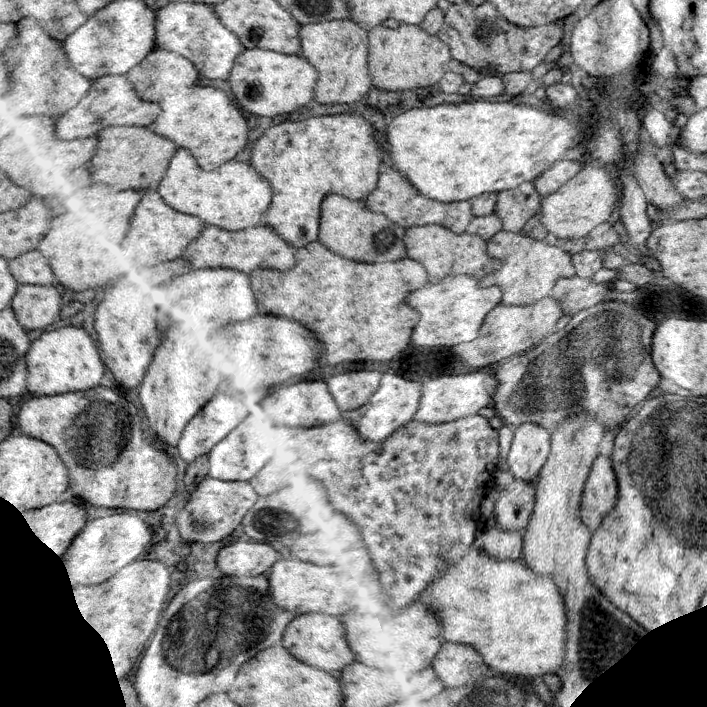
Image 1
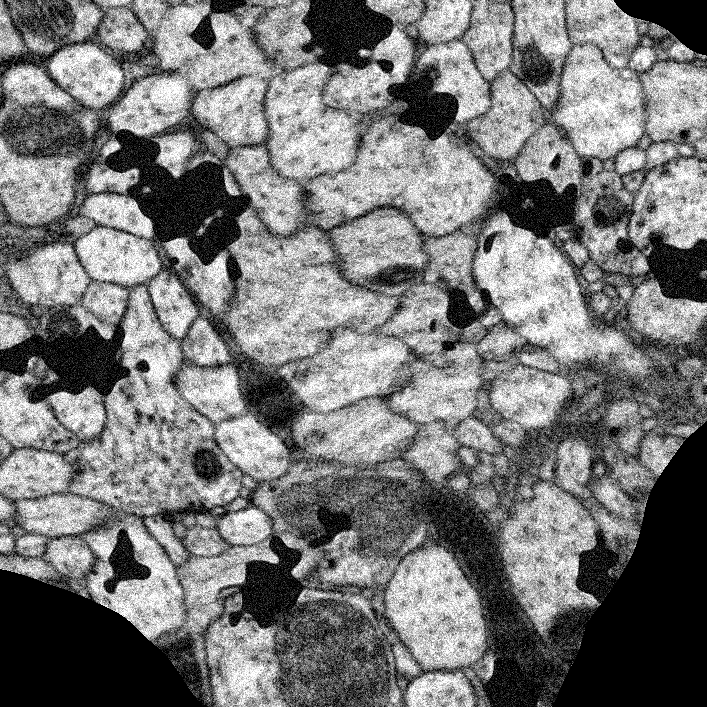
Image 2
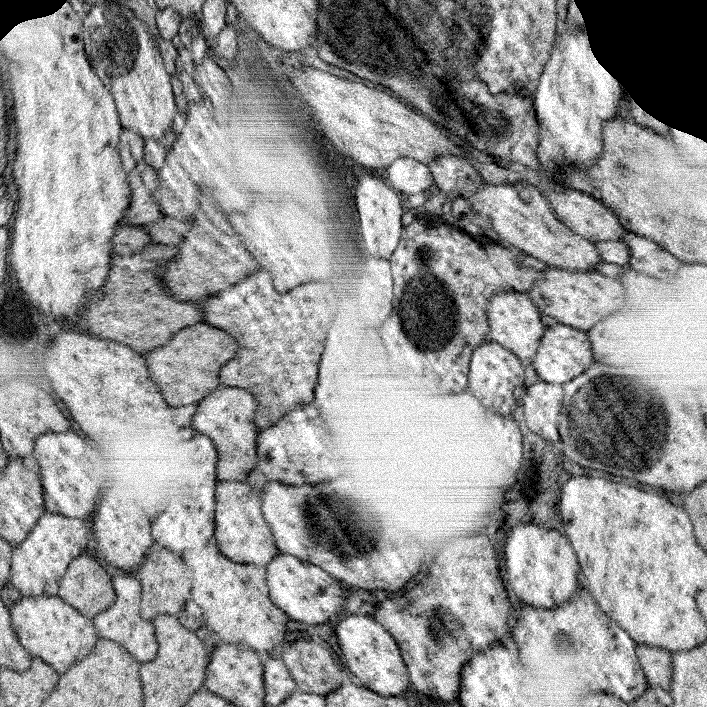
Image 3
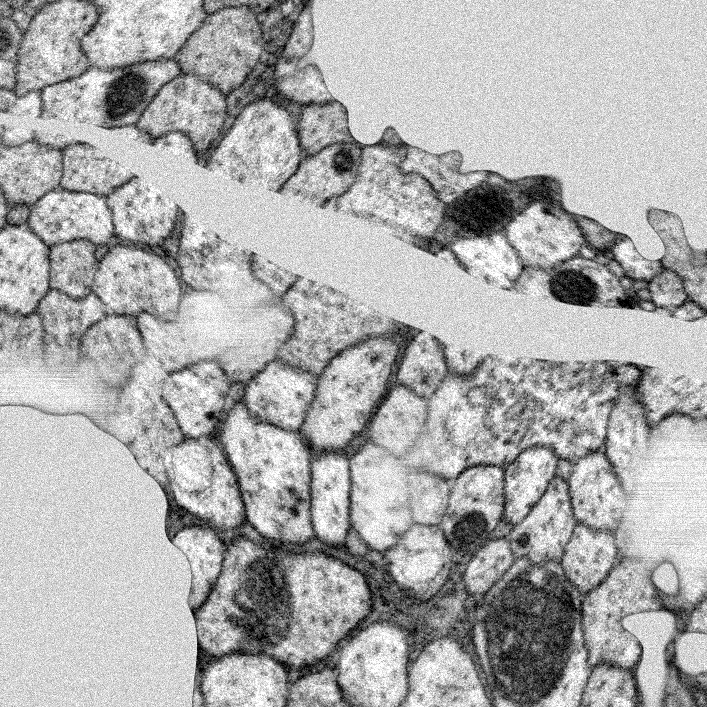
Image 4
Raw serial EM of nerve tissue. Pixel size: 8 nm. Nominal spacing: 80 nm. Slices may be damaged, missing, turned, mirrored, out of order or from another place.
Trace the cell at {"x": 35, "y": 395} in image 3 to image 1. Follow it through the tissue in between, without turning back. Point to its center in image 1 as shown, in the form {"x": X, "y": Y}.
{"x": 335, "y": 51}

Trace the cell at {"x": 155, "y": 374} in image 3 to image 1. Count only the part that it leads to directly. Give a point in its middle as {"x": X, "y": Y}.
{"x": 350, "y": 230}

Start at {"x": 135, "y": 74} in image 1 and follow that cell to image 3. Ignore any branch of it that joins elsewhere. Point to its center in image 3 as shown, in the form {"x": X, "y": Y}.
{"x": 87, "y": 587}

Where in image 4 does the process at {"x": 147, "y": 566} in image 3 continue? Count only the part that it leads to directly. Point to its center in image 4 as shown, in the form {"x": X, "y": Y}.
{"x": 111, "y": 348}

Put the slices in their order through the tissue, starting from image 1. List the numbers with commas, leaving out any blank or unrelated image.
1, 2, 4, 3

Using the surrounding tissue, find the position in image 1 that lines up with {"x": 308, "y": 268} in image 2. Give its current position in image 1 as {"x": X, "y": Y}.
{"x": 343, "y": 270}

